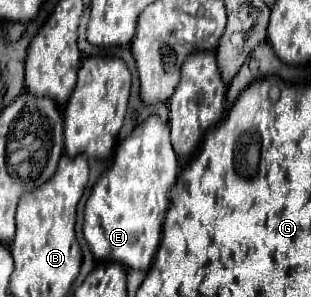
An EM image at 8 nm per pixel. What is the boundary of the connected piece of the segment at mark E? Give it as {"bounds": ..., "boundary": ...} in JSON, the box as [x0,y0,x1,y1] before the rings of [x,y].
{"bounds":[83,116,177,270],"boundary":[[[151,116],[117,146],[113,166],[95,182],[85,202],[83,234],[93,256],[135,270],[149,270],[159,248],[169,190],[175,180],[177,154],[169,140],[169,124],[159,116]]]}

